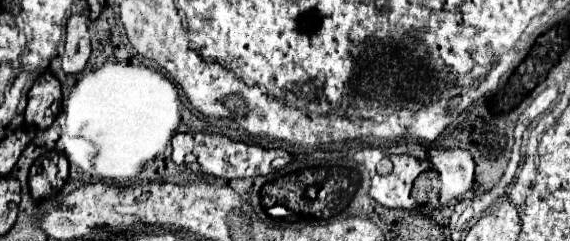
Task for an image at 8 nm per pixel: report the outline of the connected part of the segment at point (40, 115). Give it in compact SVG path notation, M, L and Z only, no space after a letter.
M47 72L39 76L33 88L29 90L25 126L45 130L59 112L61 112L61 84L51 72Z

